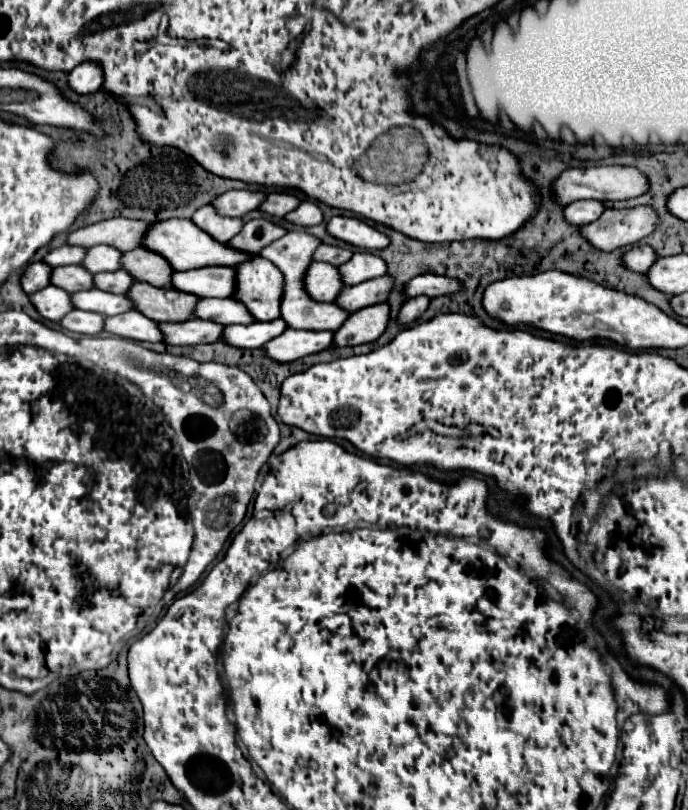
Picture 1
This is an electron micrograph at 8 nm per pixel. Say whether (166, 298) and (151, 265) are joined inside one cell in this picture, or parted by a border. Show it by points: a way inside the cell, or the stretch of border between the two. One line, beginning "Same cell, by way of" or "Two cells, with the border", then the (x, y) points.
Two cells, with the border (135, 280), (148, 283), (148, 285), (153, 285), (154, 287), (171, 288)

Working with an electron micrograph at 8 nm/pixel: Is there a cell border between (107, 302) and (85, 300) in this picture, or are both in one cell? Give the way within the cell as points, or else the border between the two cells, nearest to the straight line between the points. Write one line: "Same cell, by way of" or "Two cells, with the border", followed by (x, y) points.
Same cell, by way of (96, 300)

